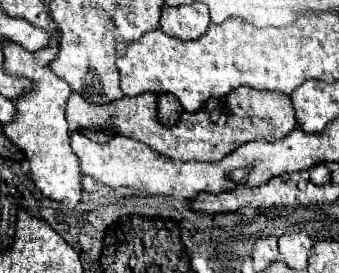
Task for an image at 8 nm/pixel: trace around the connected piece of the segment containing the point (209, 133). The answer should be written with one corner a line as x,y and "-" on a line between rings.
235,88
223,98
217,98
217,106
209,110
209,114
189,114
183,112
177,126
164,129
157,120
157,94
147,92
133,98
123,96
117,102
109,104
91,104
83,100
79,94
69,96
67,120
73,128
109,128
115,126
115,132
127,138
135,138
153,150
183,162
217,162
225,158
229,152
239,148
251,140
267,140
275,142
287,136
295,126
295,110
291,108
291,98
281,92
259,92
253,88

